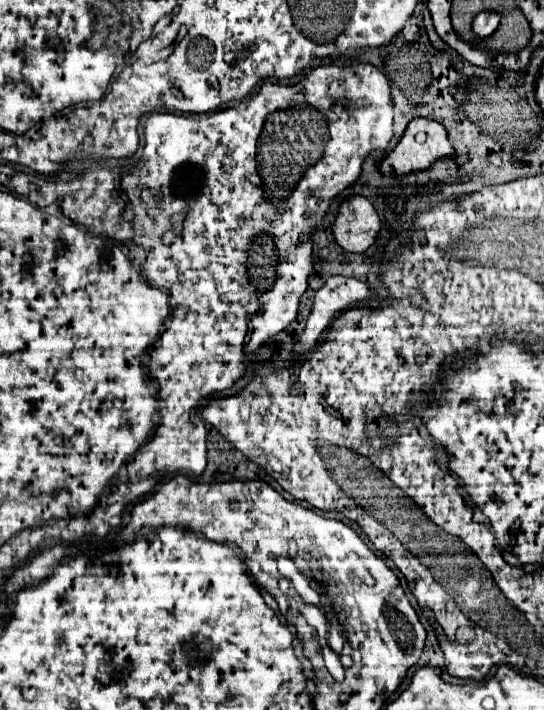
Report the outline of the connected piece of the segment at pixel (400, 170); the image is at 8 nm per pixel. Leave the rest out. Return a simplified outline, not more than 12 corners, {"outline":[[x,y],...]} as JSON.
{"outline":[[413,118],[383,174],[427,170],[455,148],[439,122]]}

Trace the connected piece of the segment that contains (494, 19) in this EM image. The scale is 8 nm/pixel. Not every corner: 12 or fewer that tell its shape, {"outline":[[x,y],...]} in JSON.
{"outline":[[481,12],[473,20],[473,32],[481,38],[501,24],[499,12]]}

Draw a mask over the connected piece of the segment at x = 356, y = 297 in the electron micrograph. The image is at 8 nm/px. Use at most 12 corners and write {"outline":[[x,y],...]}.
{"outline":[[331,276],[313,310],[293,354],[303,354],[349,306],[375,298],[367,282]]}

